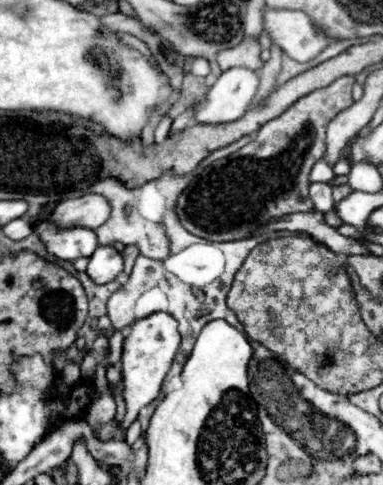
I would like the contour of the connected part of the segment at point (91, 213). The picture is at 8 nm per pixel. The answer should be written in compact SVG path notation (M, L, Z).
M85 194L79 198L63 200L51 214L51 222L57 226L85 226L99 228L111 216L111 204L101 194Z

